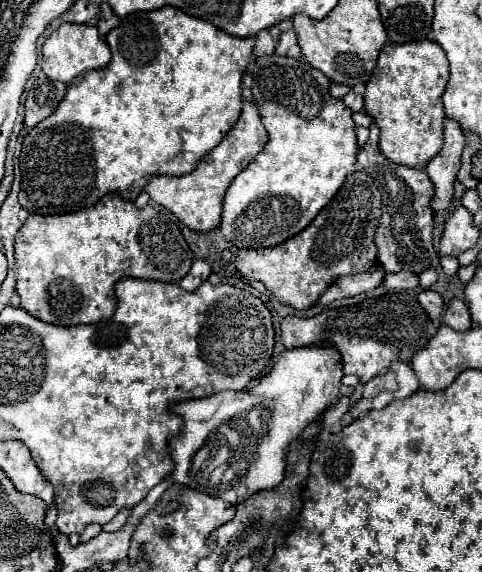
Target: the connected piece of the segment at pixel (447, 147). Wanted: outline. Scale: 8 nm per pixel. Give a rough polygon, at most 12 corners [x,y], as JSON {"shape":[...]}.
{"shape":[[445,118],[443,150],[427,164],[433,184],[433,234],[439,238],[465,148],[461,128]]}

